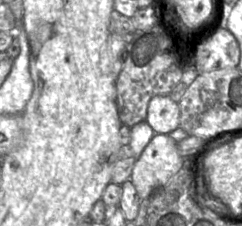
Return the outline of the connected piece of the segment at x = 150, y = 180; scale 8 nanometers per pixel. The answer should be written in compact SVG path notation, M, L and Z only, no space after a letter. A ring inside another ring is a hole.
M155 133L137 159L132 175L137 194L141 200L166 185L184 165L178 143L169 134Z

